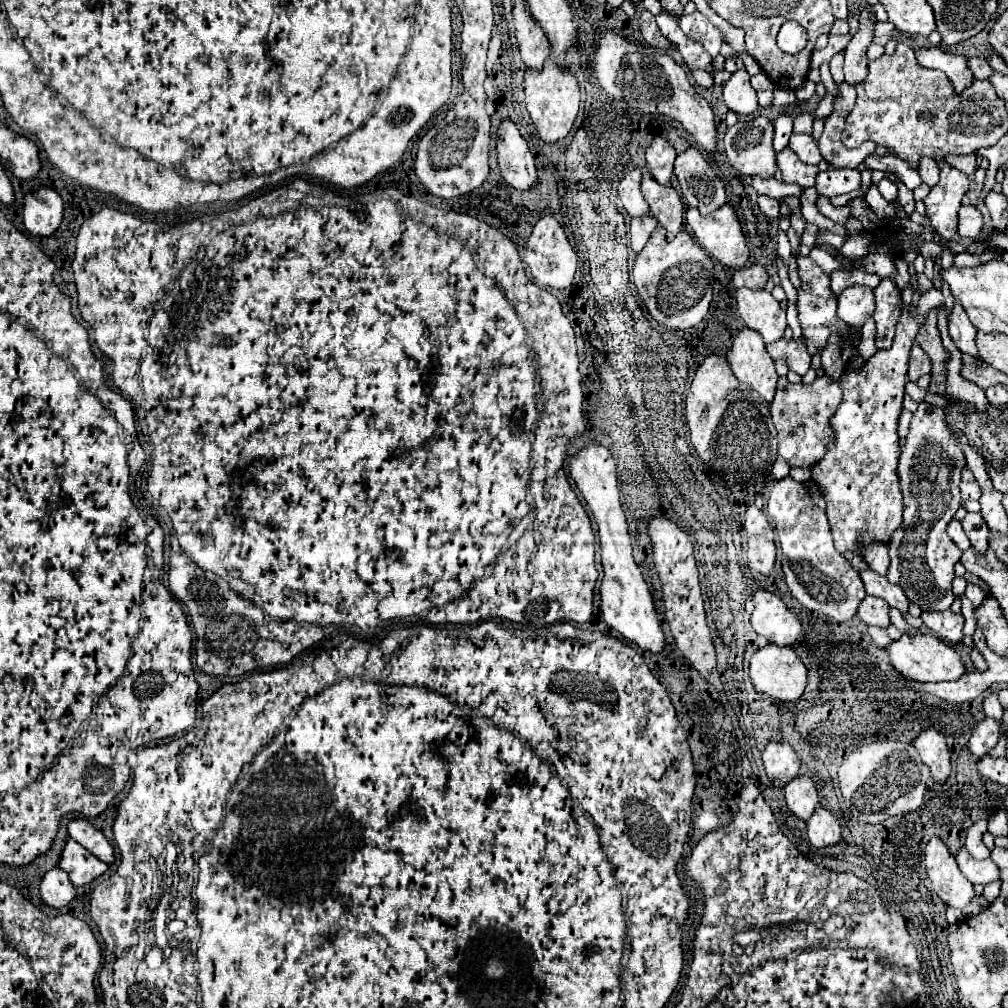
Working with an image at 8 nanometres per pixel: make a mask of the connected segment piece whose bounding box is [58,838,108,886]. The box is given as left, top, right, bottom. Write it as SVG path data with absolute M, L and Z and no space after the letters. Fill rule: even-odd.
M68 838L68 842L66 842L66 848L62 852L62 858L60 858L58 866L64 872L68 872L74 886L90 884L92 880L96 880L98 876L102 876L108 870L108 864L94 858L88 850L84 850L72 838Z

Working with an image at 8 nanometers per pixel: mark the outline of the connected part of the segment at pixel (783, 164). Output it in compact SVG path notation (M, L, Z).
M784 148L776 156L776 162L778 162L778 168L782 170L784 182L796 182L802 188L808 188L808 186L816 184L816 174L820 170L816 166L808 166L804 162L800 162L800 158L794 154L794 150Z

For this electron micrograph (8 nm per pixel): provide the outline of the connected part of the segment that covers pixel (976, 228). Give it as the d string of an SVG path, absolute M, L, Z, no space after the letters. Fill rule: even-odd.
M960 206L958 210L958 234L962 238L976 240L982 230L982 214L974 206Z

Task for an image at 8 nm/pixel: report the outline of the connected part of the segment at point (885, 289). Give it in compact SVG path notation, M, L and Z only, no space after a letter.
M882 280L874 290L874 294L876 294L876 310L874 310L876 346L878 348L892 346L894 328L902 314L902 294L892 280Z

